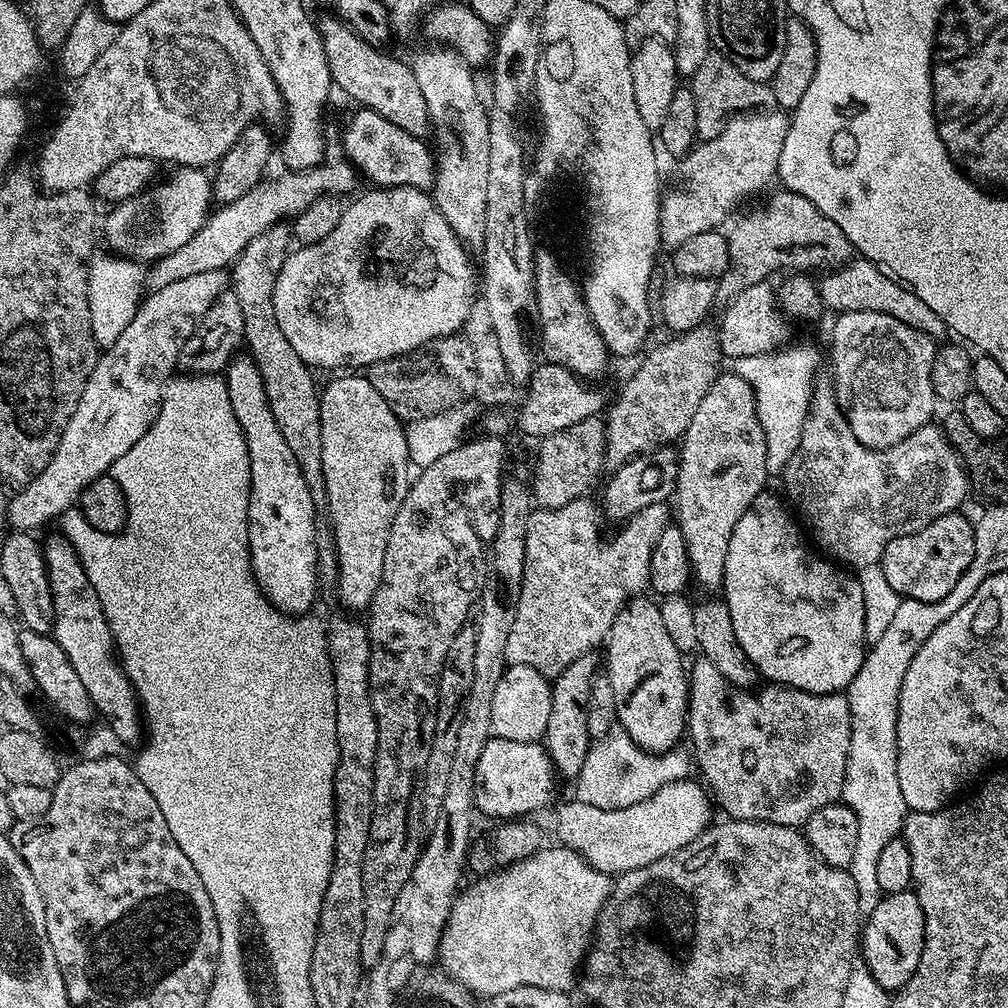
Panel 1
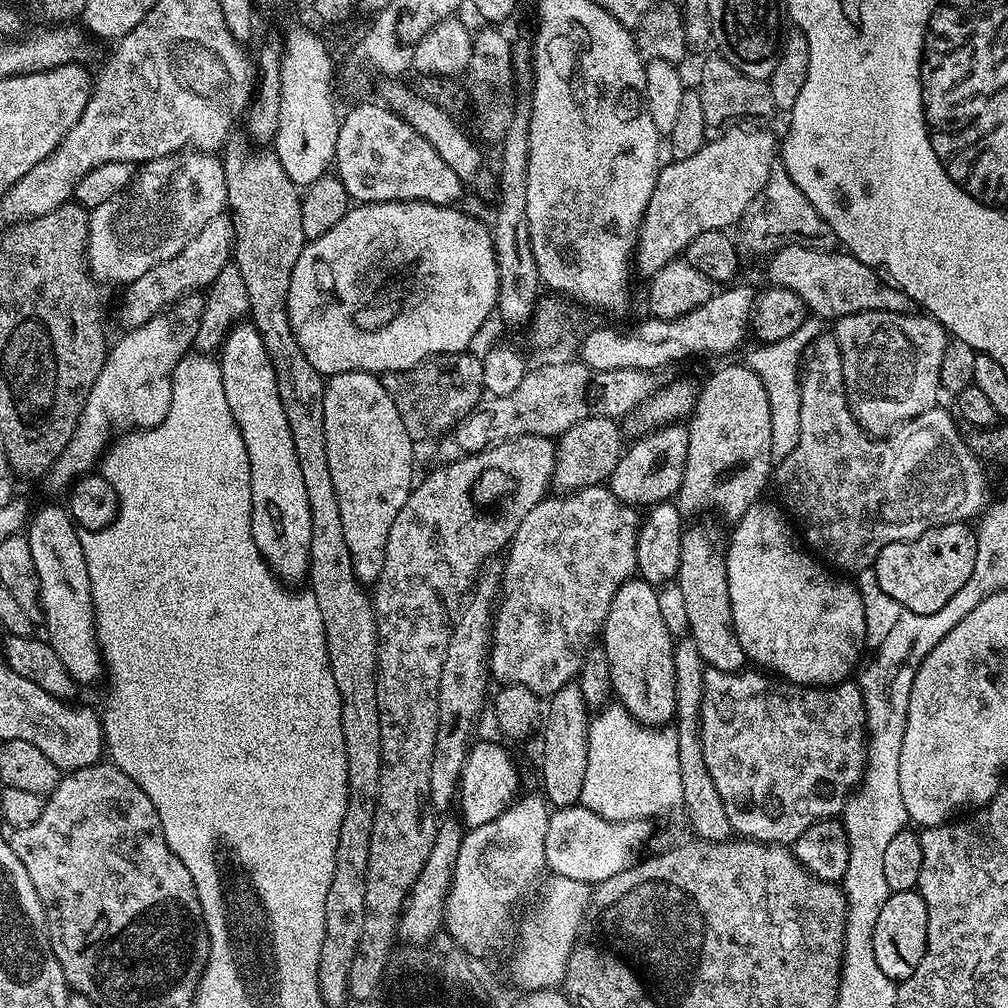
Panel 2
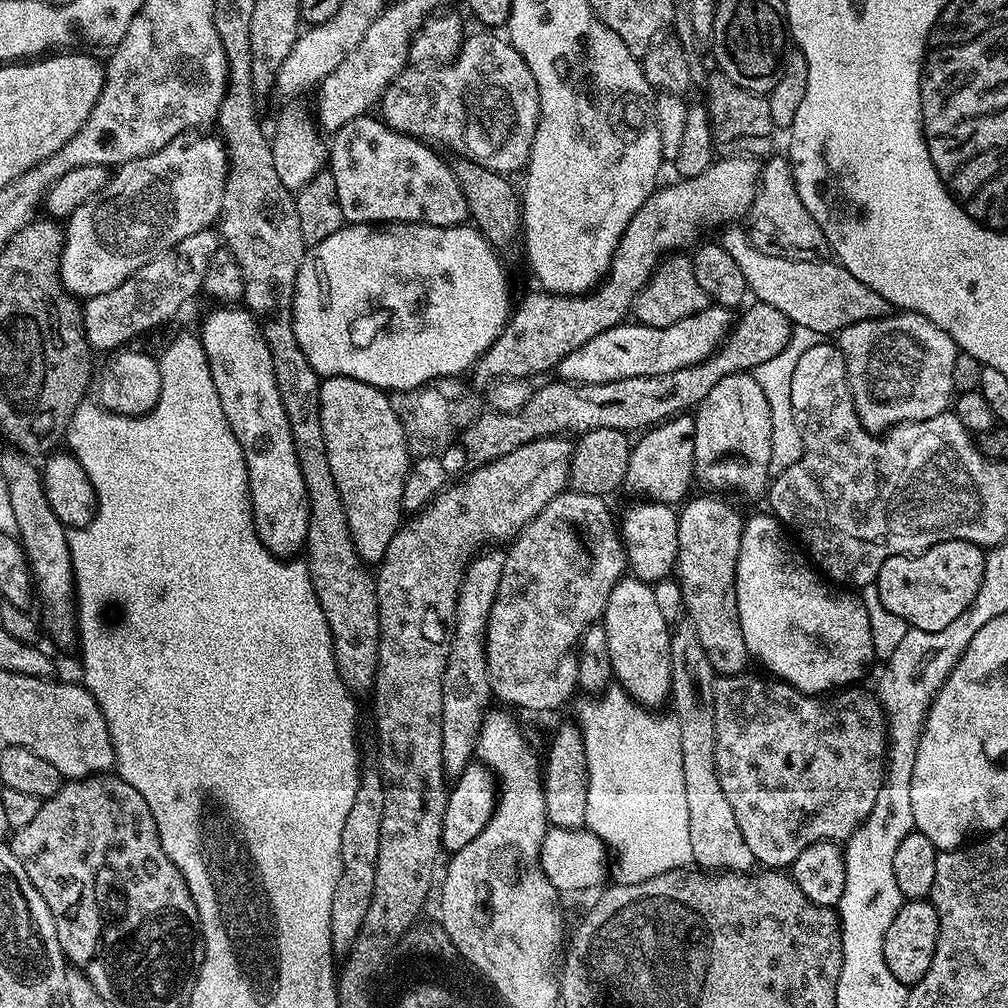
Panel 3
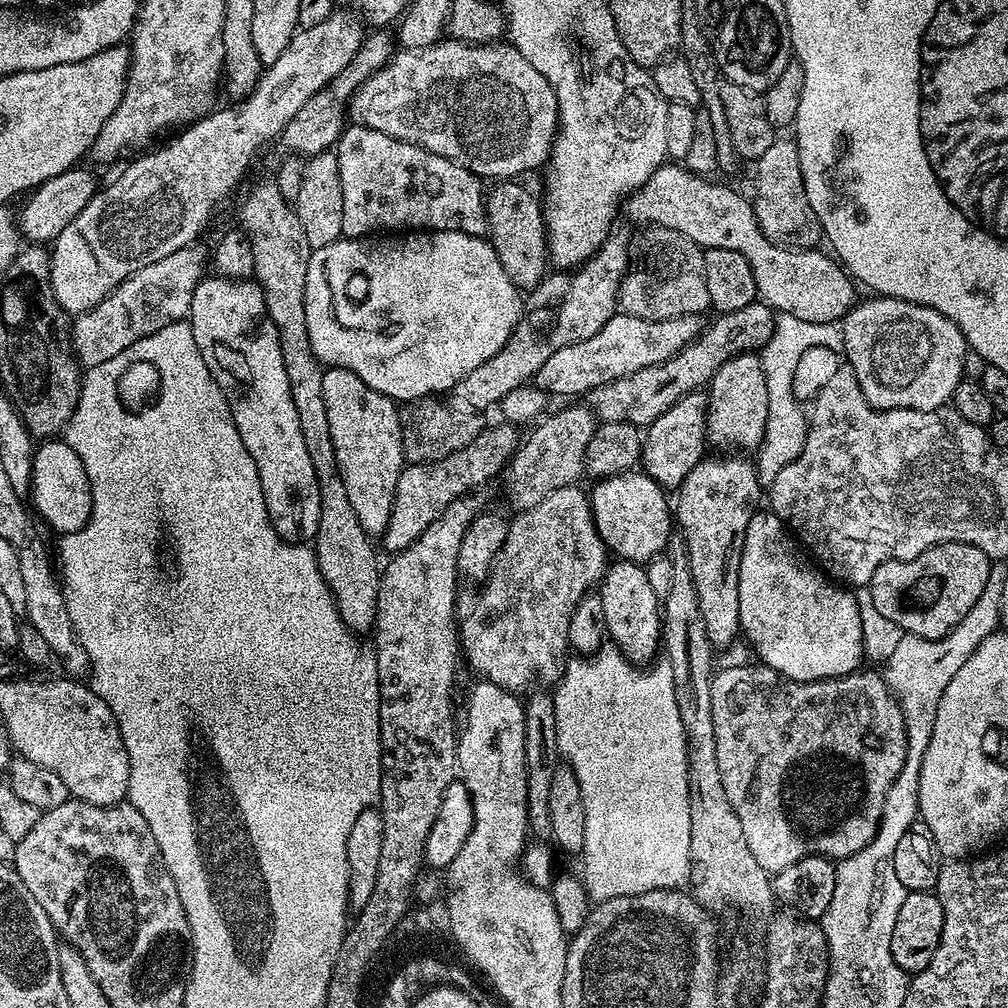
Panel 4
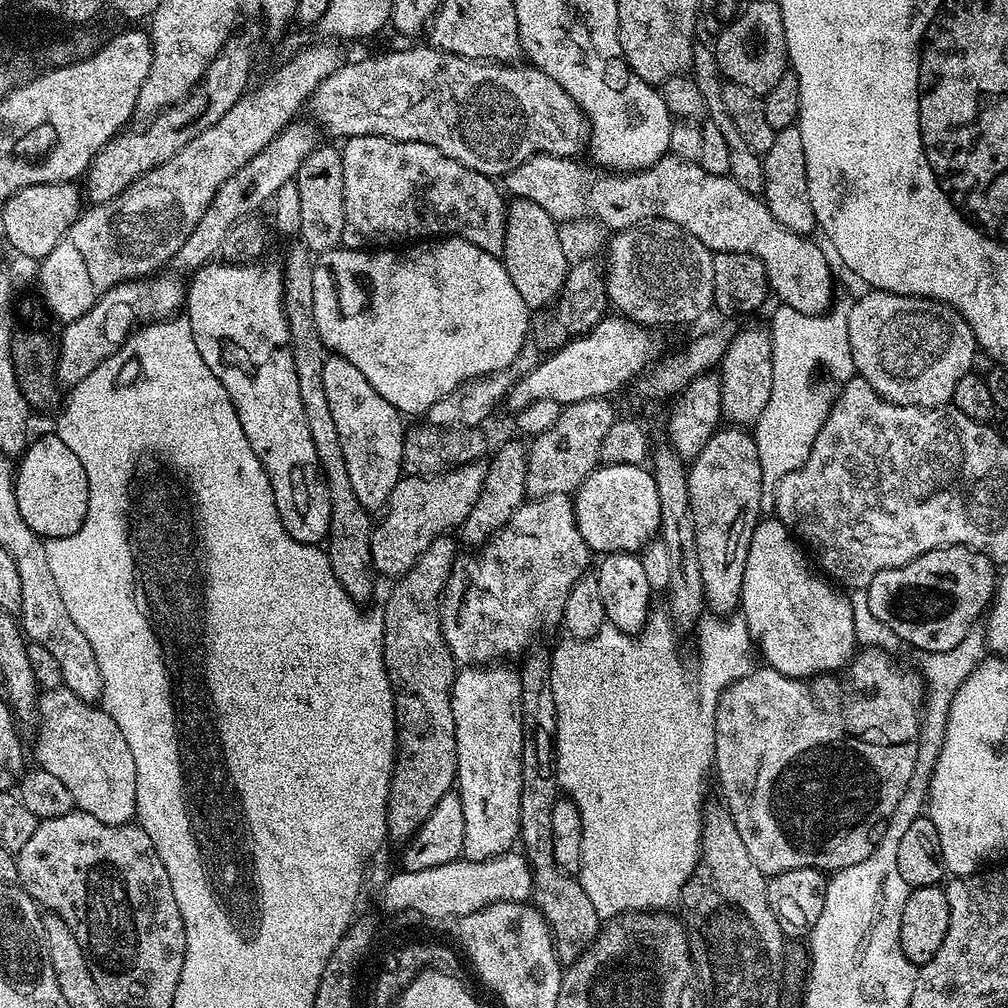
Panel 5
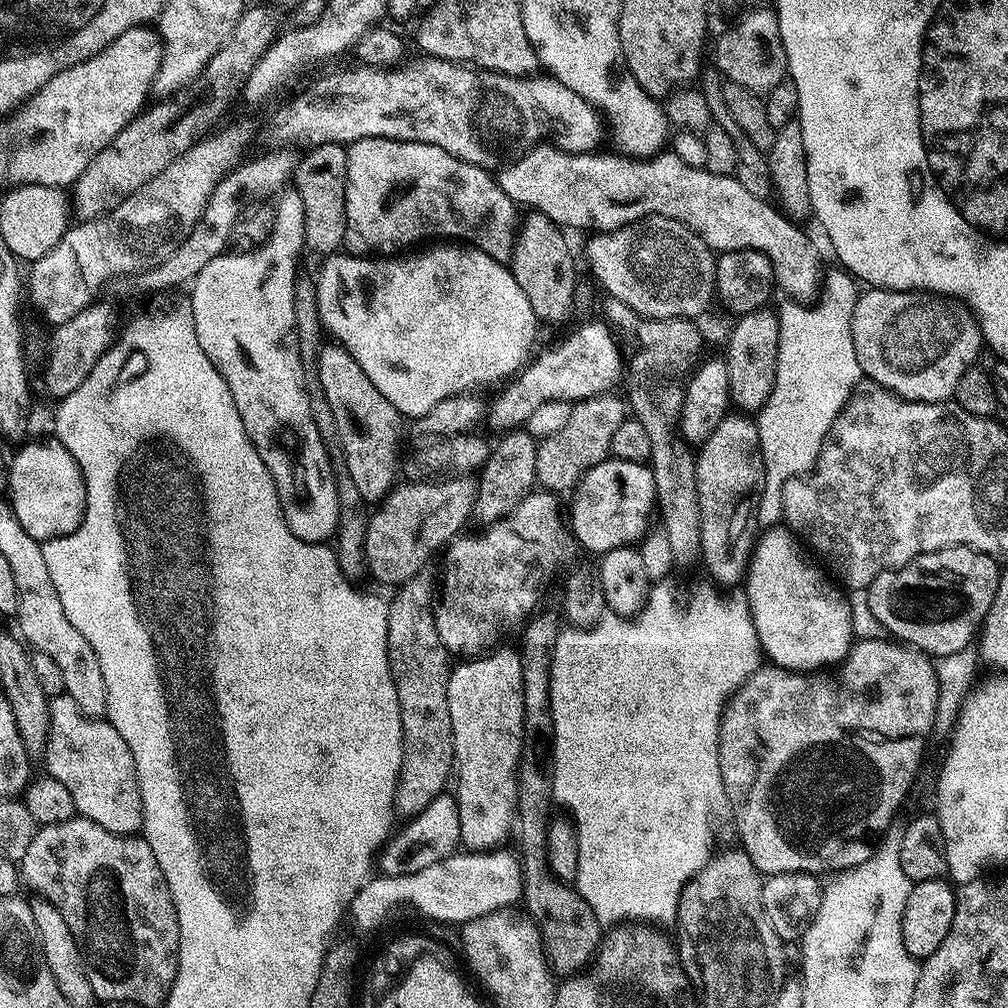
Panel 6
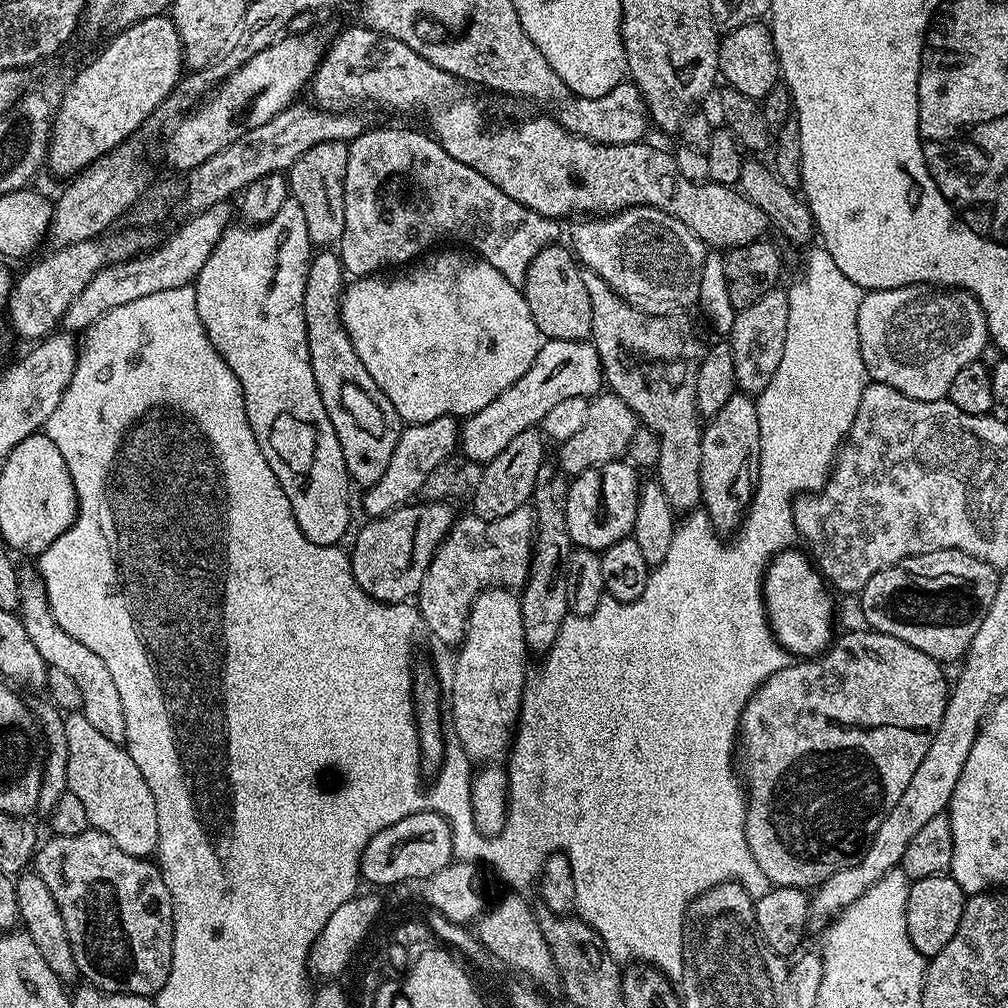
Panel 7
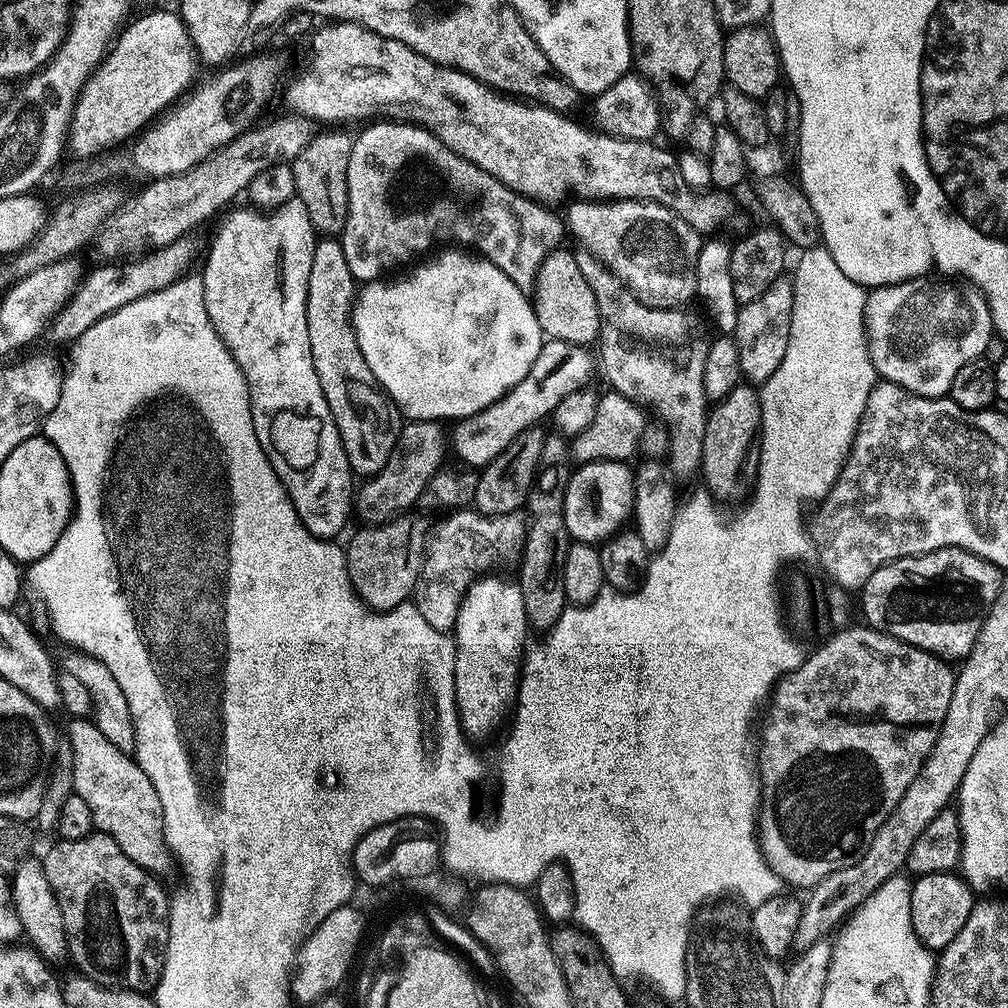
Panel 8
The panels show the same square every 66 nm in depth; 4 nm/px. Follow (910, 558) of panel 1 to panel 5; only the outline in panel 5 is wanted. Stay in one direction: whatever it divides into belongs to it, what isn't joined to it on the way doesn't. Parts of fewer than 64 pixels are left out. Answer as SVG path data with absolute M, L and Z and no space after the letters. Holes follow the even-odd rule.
M949 544L946 548L930 550L900 568L887 568L874 574L867 586L870 613L890 626L905 645L913 644L924 652L954 650L969 630L977 627L979 620L976 619L987 613L996 595L997 583L997 565L987 554ZM908 612L920 612L924 620L920 620L920 624L908 624L908 620L916 620L916 616L908 616Z

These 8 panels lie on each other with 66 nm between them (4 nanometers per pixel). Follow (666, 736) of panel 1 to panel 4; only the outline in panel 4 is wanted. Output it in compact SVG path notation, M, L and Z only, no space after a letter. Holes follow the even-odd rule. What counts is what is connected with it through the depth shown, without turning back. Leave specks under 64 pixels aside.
M617 559L609 563L598 585L598 594L606 614L607 639L632 664L651 665L662 648L662 600L654 594L647 571L641 565Z

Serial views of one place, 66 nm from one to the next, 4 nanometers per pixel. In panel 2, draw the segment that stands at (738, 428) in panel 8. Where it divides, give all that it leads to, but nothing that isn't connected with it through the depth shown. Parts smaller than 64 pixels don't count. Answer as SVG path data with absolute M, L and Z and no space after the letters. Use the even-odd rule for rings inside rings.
M689 523L682 534L682 554L675 583L682 586L686 598L686 618L690 639L705 665L723 672L738 672L745 667L742 642L734 630L734 614L730 610L730 586L726 570L726 552L722 538L708 524Z

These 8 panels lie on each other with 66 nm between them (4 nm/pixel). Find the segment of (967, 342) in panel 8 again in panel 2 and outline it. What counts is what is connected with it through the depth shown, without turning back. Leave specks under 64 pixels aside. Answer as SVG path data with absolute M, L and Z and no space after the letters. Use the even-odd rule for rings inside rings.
M859 312L835 321L834 335L842 354L842 378L846 386L848 409L865 432L880 438L908 421L937 407L942 389L939 371L949 333L927 314L912 316L908 312Z

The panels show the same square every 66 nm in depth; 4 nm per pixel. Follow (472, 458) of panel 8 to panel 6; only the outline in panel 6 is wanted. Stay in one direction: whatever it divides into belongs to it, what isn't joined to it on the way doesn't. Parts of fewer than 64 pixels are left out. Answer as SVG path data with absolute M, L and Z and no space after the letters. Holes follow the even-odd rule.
M603 323L600 324L582 325L561 344L546 349L540 357L537 355L531 363L521 368L515 378L503 385L504 392L497 394L496 401L487 405L486 424L496 434L503 434L527 425L530 414L534 414L542 402L575 402L611 393L615 389L612 387L619 385L622 380L622 354L616 350L613 333Z

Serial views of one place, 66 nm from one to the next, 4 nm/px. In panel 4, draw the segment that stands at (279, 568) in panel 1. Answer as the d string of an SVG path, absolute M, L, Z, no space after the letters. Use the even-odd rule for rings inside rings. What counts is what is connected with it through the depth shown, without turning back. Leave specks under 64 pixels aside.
M212 274L194 290L194 298L186 319L192 325L198 350L202 350L204 361L212 372L214 382L218 382L230 406L238 438L242 438L250 458L254 458L254 466L262 482L266 510L274 530L281 540L289 544L302 544L315 541L318 530L316 518L322 514L322 498L318 494L318 478L314 474L314 462L308 460L306 441L300 436L298 414L292 411L290 378L284 377L286 366L282 362L282 346L278 343L278 330L270 318L263 296L264 291L255 279L224 280Z

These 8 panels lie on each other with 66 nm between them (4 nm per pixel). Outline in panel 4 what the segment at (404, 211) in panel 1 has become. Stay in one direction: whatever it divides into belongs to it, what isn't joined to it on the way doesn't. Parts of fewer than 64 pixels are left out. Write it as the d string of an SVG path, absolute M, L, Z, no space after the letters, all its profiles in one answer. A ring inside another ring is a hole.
M412 230L407 234L392 234L389 236L392 236L389 240L380 240L384 238L341 238L330 242L330 246L312 249L312 253L310 254L310 266L306 266L306 330L310 333L310 346L314 350L316 357L320 359L321 365L330 368L345 368L346 370L350 370L354 374L358 374L358 378L362 378L362 382L366 382L366 386L378 390L384 396L389 396L391 400L397 402L411 402L414 400L432 398L437 394L447 393L462 378L466 378L466 374L470 374L470 370L478 370L478 366L482 366L482 362L494 358L494 354L498 354L498 350L502 350L502 346L506 346L506 342L510 338L514 326L520 320L522 292L521 289L517 288L514 282L510 282L510 278L506 274L502 262L498 262L498 254L492 249L491 243L489 243L485 237L471 236L465 232L430 232L427 230Z

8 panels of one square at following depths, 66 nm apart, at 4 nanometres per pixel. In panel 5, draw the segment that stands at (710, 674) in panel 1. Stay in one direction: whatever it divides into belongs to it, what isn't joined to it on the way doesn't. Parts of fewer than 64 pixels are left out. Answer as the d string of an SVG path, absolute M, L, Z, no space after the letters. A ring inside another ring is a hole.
M865 648L853 655L842 674L821 674L809 676L807 679L788 677L773 668L756 666L742 679L735 680L716 699L714 776L715 779L716 776L720 779L720 788L724 791L723 803L734 818L734 826L738 826L738 834L742 834L742 843L746 845L750 858L754 858L754 866L758 866L758 870L766 874L775 874L799 868L818 868L825 874L831 874L862 862L862 858L870 858L870 854L876 848L878 833L894 814L894 806L898 806L898 798L902 798L906 782L910 782L910 774L914 774L914 762L918 758L920 717L926 691L919 671L907 672L906 669L899 668L892 659L893 653Z

